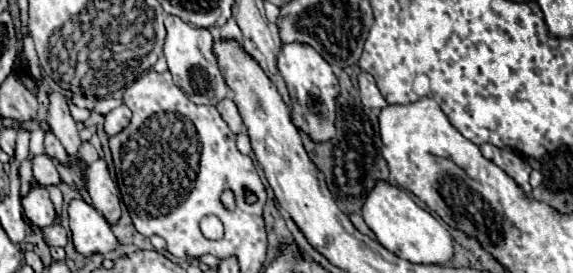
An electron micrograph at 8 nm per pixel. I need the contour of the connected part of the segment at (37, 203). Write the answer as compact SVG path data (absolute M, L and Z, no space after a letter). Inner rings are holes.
M35 179L31 181L31 187L29 187L29 193L25 197L21 197L21 203L23 203L23 209L25 209L25 215L37 225L37 227L49 227L53 223L53 217L55 217L55 209L53 209L53 203L47 195L47 189L43 185L39 185Z

